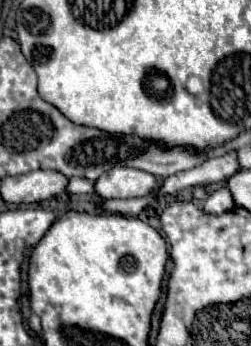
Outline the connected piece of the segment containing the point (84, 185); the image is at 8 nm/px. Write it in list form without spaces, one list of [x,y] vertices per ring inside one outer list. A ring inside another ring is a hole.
[[[71,178],[69,180],[69,186],[67,186],[67,192],[69,194],[91,194],[95,188],[95,182],[93,180],[87,180],[87,178]]]

